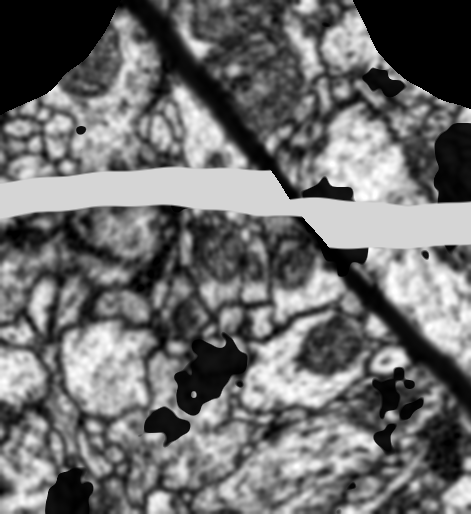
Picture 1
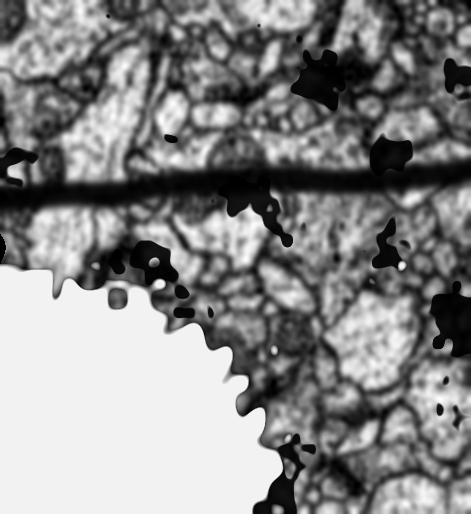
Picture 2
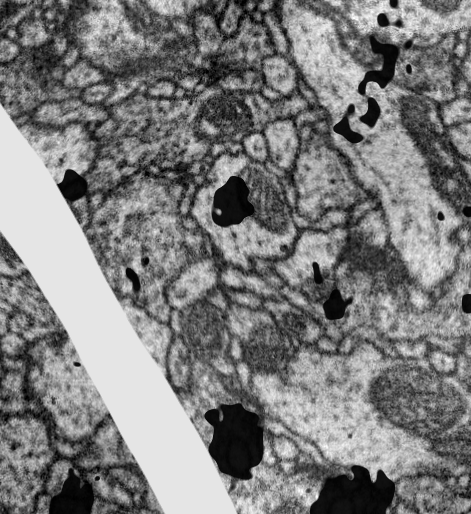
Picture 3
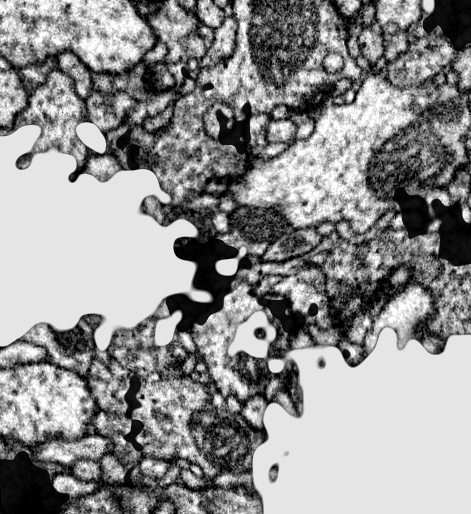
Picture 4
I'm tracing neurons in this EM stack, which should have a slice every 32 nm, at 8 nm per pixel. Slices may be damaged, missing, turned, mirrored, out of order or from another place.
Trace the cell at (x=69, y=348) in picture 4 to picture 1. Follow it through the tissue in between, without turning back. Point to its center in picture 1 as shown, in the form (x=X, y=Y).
(x=158, y=506)

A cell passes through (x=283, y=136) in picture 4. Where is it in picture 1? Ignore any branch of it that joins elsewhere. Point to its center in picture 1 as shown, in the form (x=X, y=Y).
(x=160, y=135)

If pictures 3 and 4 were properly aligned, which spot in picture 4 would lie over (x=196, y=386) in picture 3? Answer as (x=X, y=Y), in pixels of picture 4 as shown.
(x=169, y=182)

